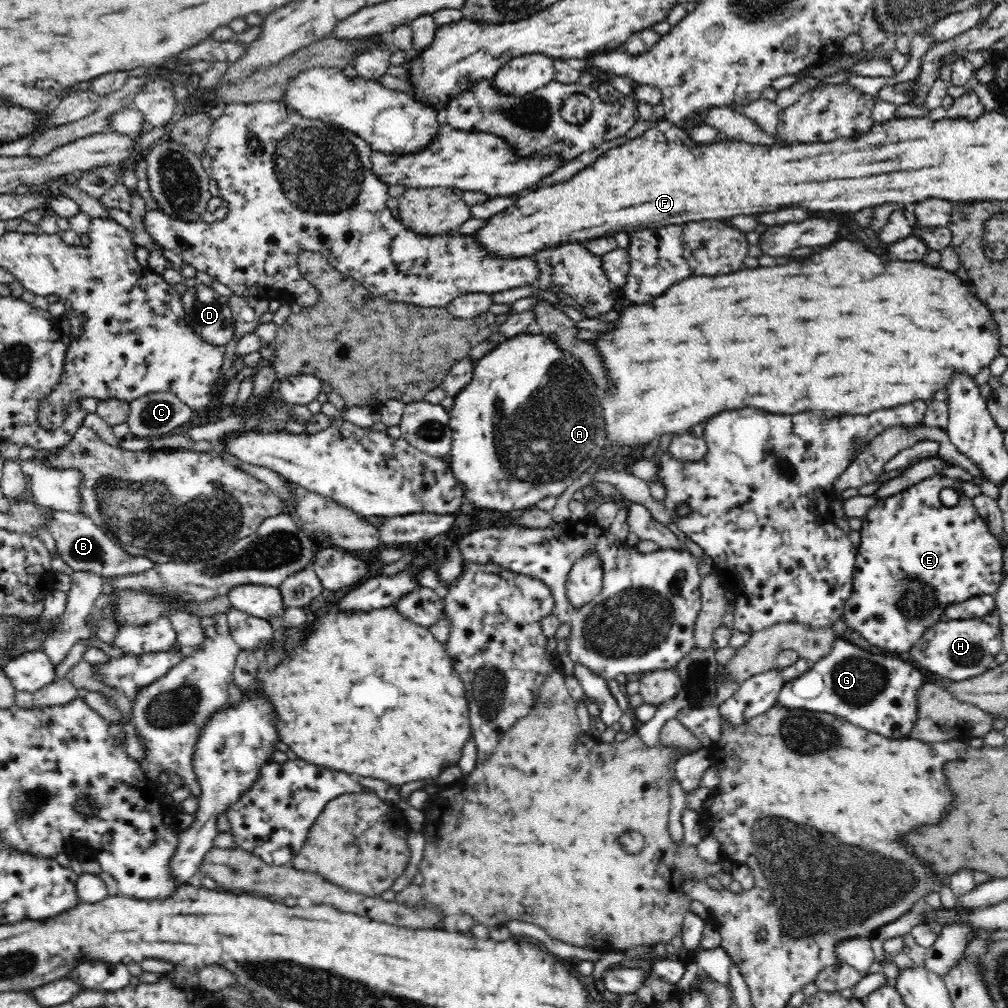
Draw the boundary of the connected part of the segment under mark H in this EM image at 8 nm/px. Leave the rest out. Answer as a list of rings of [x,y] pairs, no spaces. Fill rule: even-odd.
[[[998,611],[972,620],[946,619],[936,623],[911,648],[908,658],[926,673],[934,673],[951,681],[966,680],[994,666],[994,657],[1001,652],[1001,626]]]

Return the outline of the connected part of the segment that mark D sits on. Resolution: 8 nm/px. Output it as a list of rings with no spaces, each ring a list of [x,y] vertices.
[[[189,287],[182,296],[185,321],[210,345],[223,347],[234,339],[236,323],[230,302],[211,287]]]

